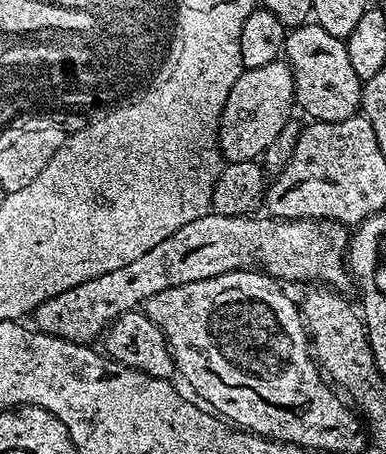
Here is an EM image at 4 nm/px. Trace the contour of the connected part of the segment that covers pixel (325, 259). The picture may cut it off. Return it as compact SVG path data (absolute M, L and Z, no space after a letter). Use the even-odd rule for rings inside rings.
M207 212L184 224L184 228L176 228L172 236L160 240L156 248L144 252L140 260L132 260L132 264L124 264L124 268L116 268L116 272L108 272L99 278L88 280L84 284L76 284L76 288L68 288L54 298L44 300L32 311L33 329L75 342L78 346L94 344L101 339L105 329L114 319L124 312L139 309L156 292L164 292L164 288L176 288L180 284L192 284L192 280L206 280L212 276L220 276L224 272L257 268L263 274L269 274L279 283L310 282L306 284L338 284L347 277L348 270L344 265L348 249L348 230L341 222L329 222L327 218L272 218L269 216L220 216Z

